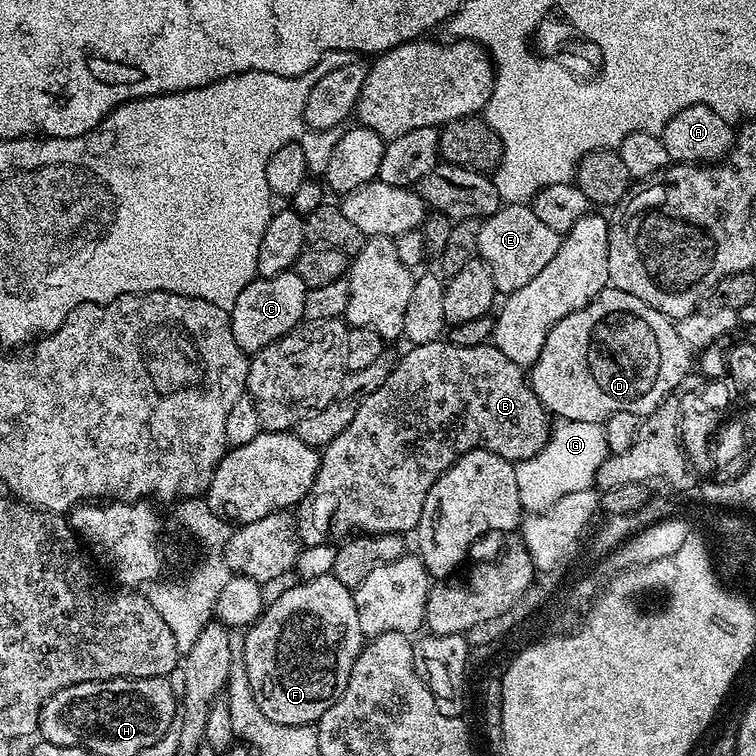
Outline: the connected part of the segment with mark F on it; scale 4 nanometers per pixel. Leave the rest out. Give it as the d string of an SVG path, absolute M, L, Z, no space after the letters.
M333 575L314 578L313 580L300 580L290 590L286 590L286 594L282 594L272 604L267 605L261 611L256 623L251 625L243 633L243 636L244 660L242 660L242 666L246 670L246 678L250 678L250 686L254 690L254 702L258 702L258 710L262 710L262 714L266 714L266 718L270 718L270 722L278 722L282 726L315 724L316 721L320 720L322 714L326 714L326 710L330 710L332 703L342 694L342 690L346 690L350 670L354 670L354 662L366 643L362 626L358 626L358 610L356 609L356 598L353 589L342 586L342 582L338 582L338 578Z

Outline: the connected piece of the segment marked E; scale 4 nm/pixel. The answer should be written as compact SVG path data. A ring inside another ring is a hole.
M504 204L481 223L476 251L492 275L497 293L507 294L522 290L546 267L546 262L558 254L561 239L561 233L550 230L528 204Z

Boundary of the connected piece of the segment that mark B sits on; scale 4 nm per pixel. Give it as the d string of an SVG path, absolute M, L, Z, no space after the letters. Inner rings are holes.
M441 338L434 342L409 347L407 350L409 352L405 356L401 355L397 359L390 378L386 378L386 382L382 382L382 386L378 386L378 390L374 390L374 394L370 394L370 398L366 398L362 406L358 406L358 414L354 414L350 426L346 426L346 430L342 430L342 434L338 434L338 438L334 438L334 442L330 442L320 452L318 474L308 493L301 498L294 509L296 534L301 545L340 542L355 532L360 534L415 533L418 522L422 518L422 502L426 502L426 494L430 494L430 486L434 486L434 482L438 482L440 475L462 454L481 448L517 462L532 458L546 446L550 429L550 413L547 408L544 408L538 394L534 394L525 369L519 364L510 362L510 358L506 358L506 354L502 354L502 350L498 350L495 344L489 342L478 346L458 346Z

